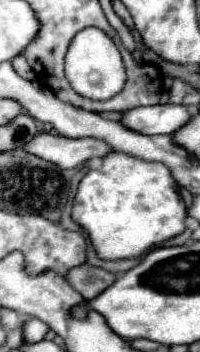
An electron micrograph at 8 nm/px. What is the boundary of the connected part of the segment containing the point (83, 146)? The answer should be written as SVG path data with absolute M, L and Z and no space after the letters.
M37 134L23 146L29 154L35 154L59 168L77 168L91 158L105 158L111 150L107 142L97 138L65 138L53 134Z

